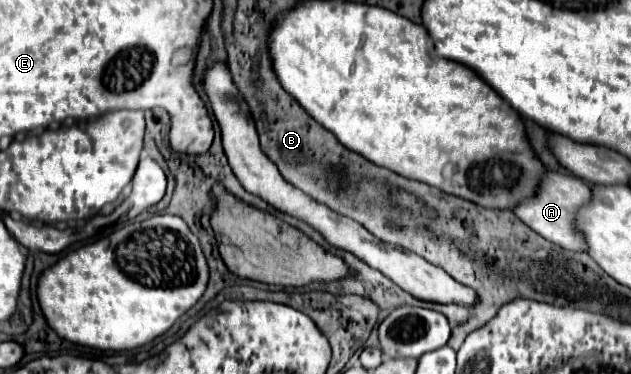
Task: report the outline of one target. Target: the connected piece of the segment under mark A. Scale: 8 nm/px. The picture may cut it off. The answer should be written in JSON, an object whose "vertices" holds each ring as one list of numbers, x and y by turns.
{"vertices":[[548,171,546,179,540,185,540,191,534,199,526,199,522,205,514,209,516,217,520,217,528,227,532,227,536,233,540,233,544,239,560,245,568,251,588,251,584,243,584,235,580,235,576,227,576,211,584,207,584,203,592,201,592,191,582,181,570,175,560,175,556,171]]}

